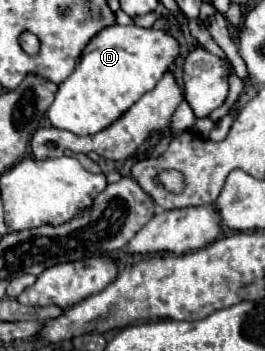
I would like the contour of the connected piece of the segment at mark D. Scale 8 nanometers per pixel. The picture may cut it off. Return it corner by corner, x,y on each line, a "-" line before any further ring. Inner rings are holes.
120,24
102,28
102,32
98,32
84,48
72,76
58,86
56,98
48,108
52,126
74,132
78,136
104,130
116,118
120,118
142,94
156,86
176,56
178,42
166,32

